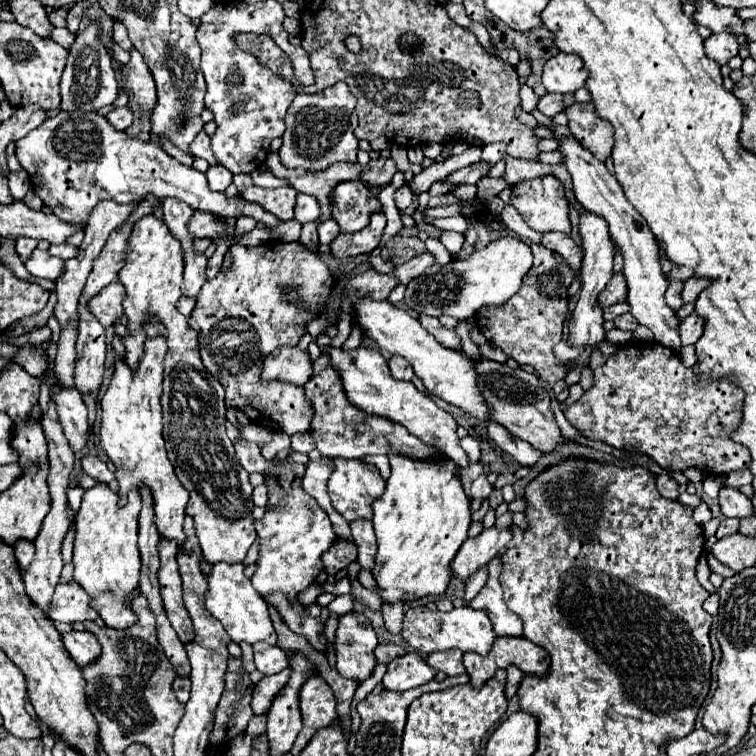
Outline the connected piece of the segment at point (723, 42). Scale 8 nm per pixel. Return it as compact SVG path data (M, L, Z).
M711 35L705 39L705 55L719 65L725 65L731 57L739 53L739 43L735 35Z

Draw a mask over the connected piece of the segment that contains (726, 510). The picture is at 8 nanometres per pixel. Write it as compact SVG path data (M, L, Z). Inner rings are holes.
M723 487L719 493L719 505L721 505L721 513L725 517L751 517L753 515L753 505L751 501L739 493L739 489L733 487Z

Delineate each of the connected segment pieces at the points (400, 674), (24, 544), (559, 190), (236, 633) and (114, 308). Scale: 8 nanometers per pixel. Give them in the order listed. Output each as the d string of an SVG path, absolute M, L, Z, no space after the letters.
M411 651L403 657L397 657L387 665L387 673L383 677L383 687L389 691L407 691L419 687L435 677L435 669L431 669L419 653Z
M19 539L19 541L15 543L13 551L15 551L15 559L17 559L17 565L19 565L19 571L25 573L27 567L29 567L29 563L31 563L31 557L33 557L33 553L35 553L33 541L23 541L23 539Z
M553 175L521 181L513 187L509 203L519 211L525 223L539 233L571 231L565 187Z
M257 538L250 547L245 561L240 564L215 563L211 573L209 573L209 589L205 593L205 607L207 611L217 617L225 631L229 633L231 641L241 643L257 643L257 641L267 641L271 645L275 645L277 641L277 633L273 629L273 623L269 619L267 613L267 603L263 601L263 597L259 597L259 593L253 589L251 579L243 575L243 568L253 564L259 557L259 539Z
M115 279L87 303L87 309L91 309L91 313L99 319L103 327L109 327L123 315L123 305L121 305L123 297L125 297L125 289Z

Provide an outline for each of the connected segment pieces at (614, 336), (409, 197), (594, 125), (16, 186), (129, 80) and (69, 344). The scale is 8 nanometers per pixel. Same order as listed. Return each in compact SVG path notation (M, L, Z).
M611 329L611 331L605 333L605 339L609 343L625 343L625 341L633 339L633 333L631 331L621 331L621 329Z
M403 185L397 193L395 193L395 203L397 203L397 209L399 211L405 211L411 203L413 203L413 193L407 185Z
M573 103L565 109L569 117L569 129L579 143L593 153L595 159L605 163L613 149L613 129L607 121L599 119L591 103Z
M27 171L21 173L9 173L9 189L15 201L21 201L25 197L25 193L31 189L31 181Z
M131 49L129 55L131 55L129 63L119 67L123 81L125 81L123 89L129 95L127 107L135 115L135 121L125 129L125 133L129 133L129 137L135 137L139 141L147 141L149 129L151 129L149 117L157 103L155 81L151 77L151 71L149 71L143 55L137 49Z
M73 325L61 327L61 339L59 339L59 349L55 357L55 373L59 383L65 387L73 387L75 341L77 341L77 329Z

